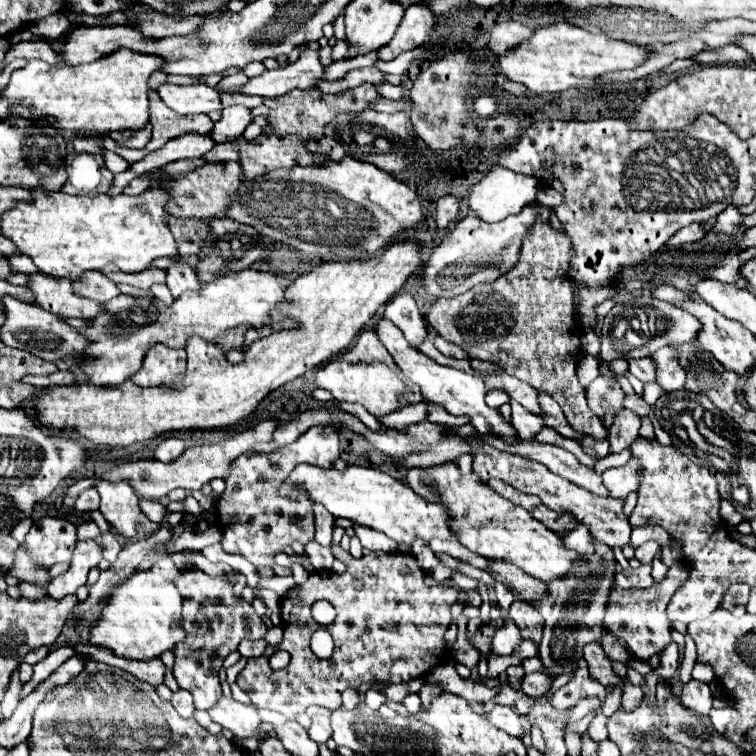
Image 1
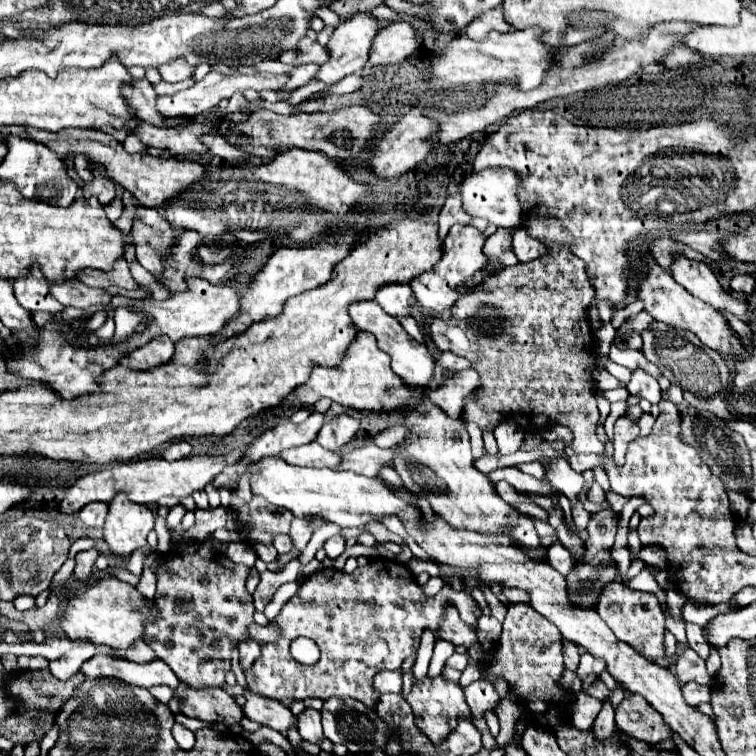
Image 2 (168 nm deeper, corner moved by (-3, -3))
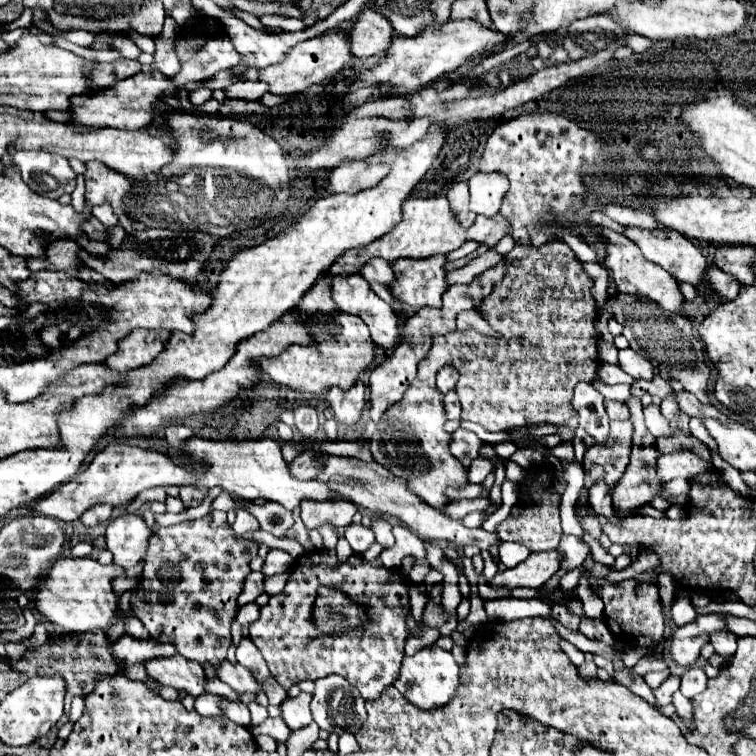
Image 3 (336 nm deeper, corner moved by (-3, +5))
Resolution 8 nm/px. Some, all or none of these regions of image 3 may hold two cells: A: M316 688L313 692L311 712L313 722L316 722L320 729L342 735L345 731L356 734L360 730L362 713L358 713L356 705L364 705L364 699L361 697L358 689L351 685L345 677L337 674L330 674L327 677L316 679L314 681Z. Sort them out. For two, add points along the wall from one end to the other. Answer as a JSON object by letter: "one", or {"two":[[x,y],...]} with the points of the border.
{"A":"one"}

